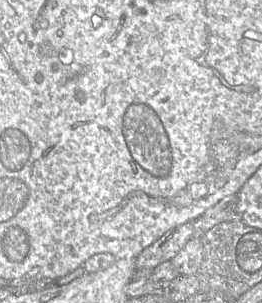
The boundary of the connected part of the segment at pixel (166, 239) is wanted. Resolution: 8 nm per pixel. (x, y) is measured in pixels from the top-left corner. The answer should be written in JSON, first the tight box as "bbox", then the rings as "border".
{"bbox":[135,221,193,270],"border":[[[193,221],[166,232],[135,258],[136,270],[154,269],[159,264],[171,260],[193,236],[193,232]]]}

